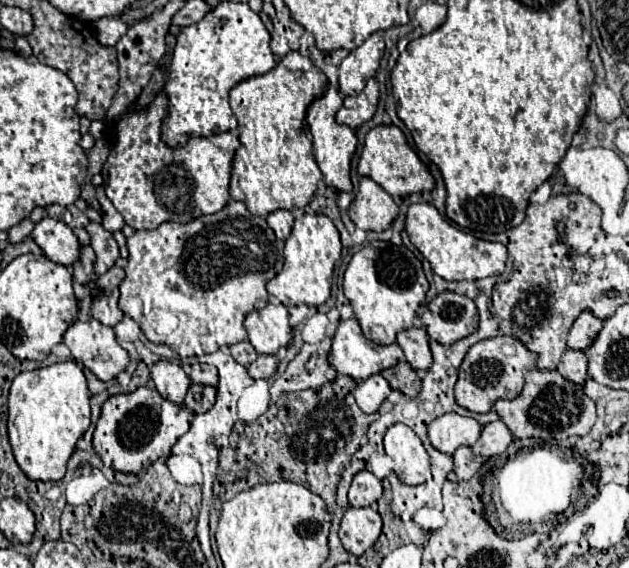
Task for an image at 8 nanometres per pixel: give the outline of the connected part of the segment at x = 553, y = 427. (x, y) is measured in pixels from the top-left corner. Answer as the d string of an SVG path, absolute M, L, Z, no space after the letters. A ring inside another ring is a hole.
M548 369L528 371L522 393L510 401L496 401L494 411L516 439L534 437L542 441L562 441L574 435L586 435L596 421L596 409L582 389L576 383L566 381L558 371Z

